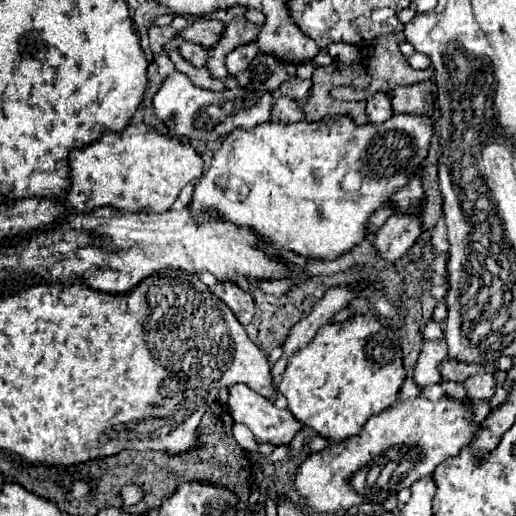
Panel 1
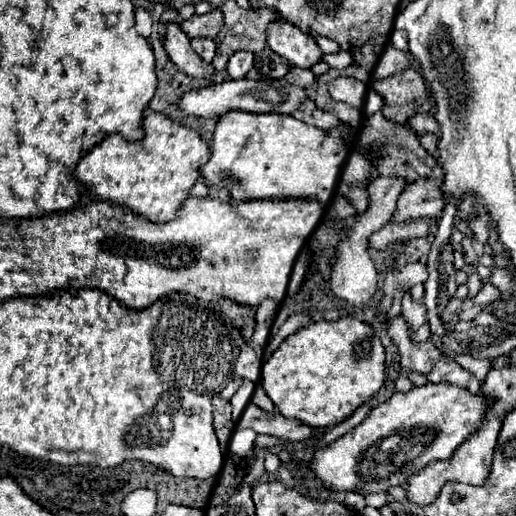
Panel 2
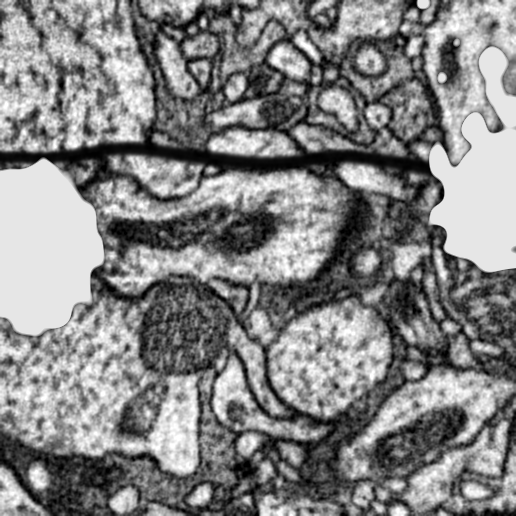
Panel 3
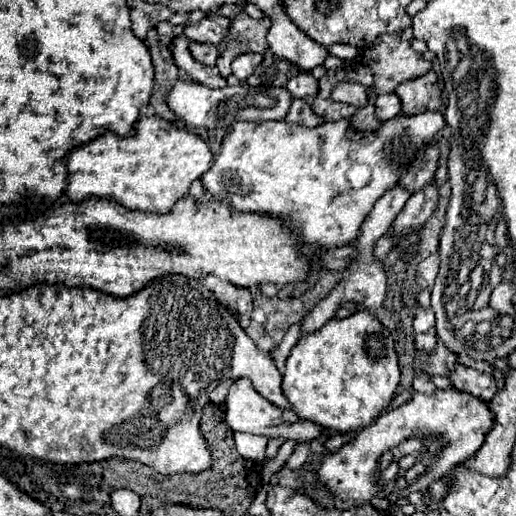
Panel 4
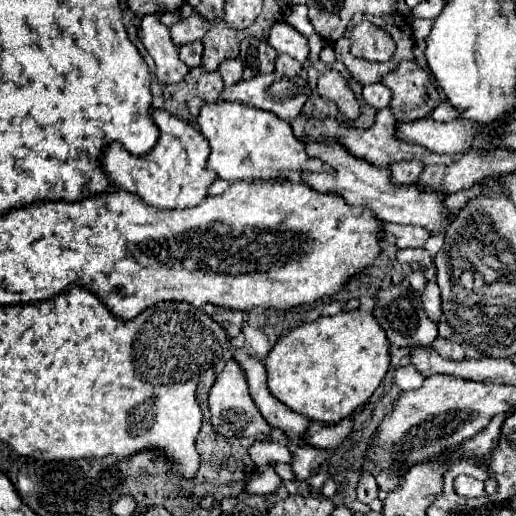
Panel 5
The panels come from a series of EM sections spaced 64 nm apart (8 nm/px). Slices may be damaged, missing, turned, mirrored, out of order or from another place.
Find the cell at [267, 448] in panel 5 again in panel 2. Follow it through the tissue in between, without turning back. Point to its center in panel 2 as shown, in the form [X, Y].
[240, 442]

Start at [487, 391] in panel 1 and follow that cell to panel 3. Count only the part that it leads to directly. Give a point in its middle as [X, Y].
[459, 348]

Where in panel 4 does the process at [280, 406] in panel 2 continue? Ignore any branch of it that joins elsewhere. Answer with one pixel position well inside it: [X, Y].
[341, 376]

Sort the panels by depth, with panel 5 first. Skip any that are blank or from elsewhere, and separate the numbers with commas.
5, 3, 2, 4, 1

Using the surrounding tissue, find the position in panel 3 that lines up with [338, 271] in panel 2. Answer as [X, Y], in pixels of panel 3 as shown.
[347, 252]

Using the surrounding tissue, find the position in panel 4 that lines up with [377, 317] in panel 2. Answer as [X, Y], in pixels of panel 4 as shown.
[385, 313]

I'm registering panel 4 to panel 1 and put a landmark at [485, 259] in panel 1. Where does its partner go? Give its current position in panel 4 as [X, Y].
[478, 257]

